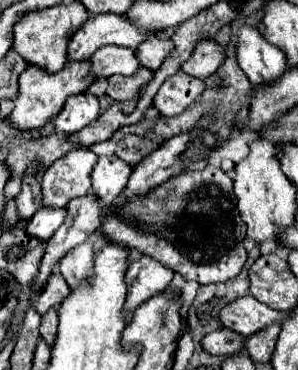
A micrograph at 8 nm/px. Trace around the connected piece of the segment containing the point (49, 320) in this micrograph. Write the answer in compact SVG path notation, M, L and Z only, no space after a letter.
M49 310L49 312L43 316L43 322L41 322L41 338L47 342L47 346L51 346L51 344L55 342L57 326L59 326L57 310Z

